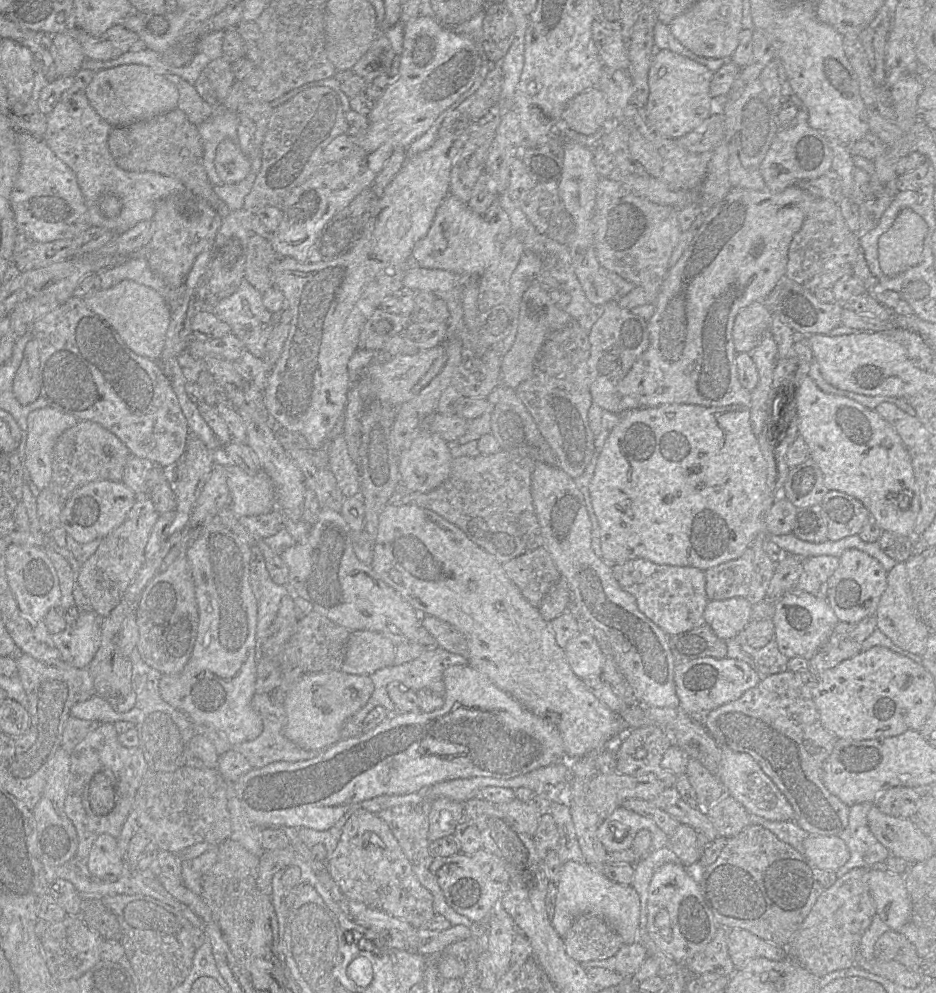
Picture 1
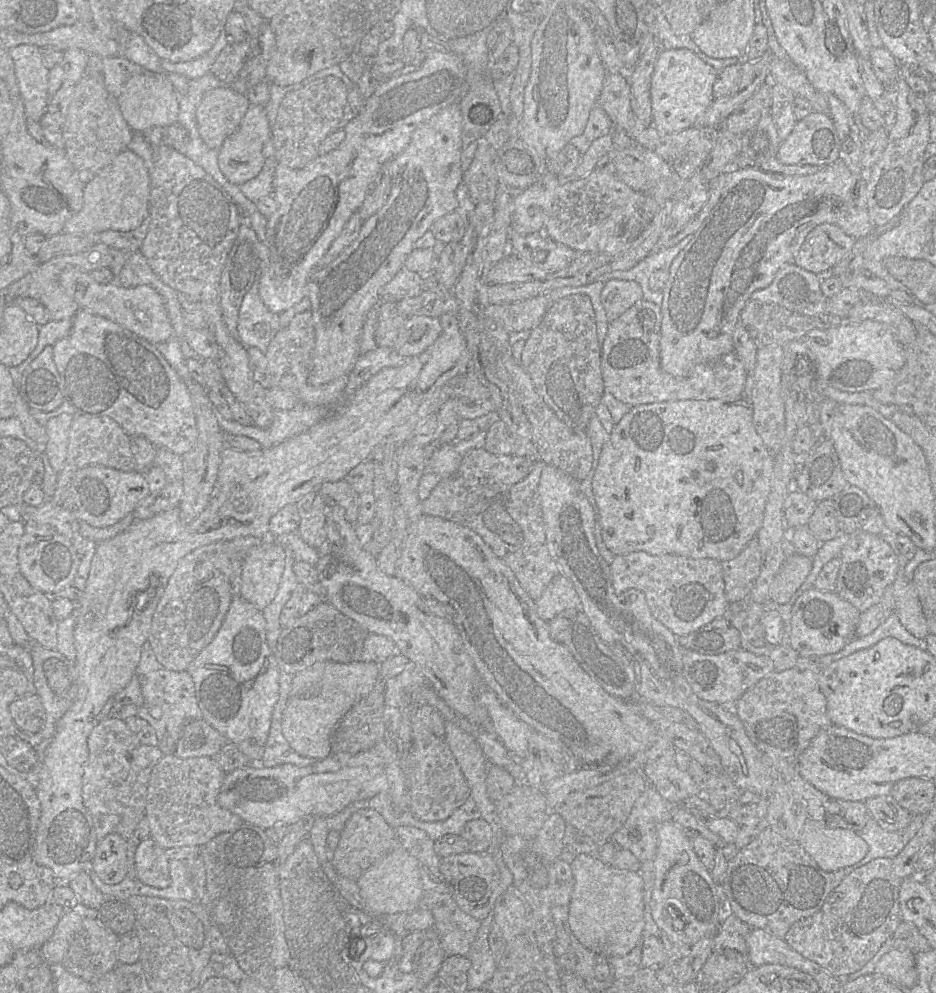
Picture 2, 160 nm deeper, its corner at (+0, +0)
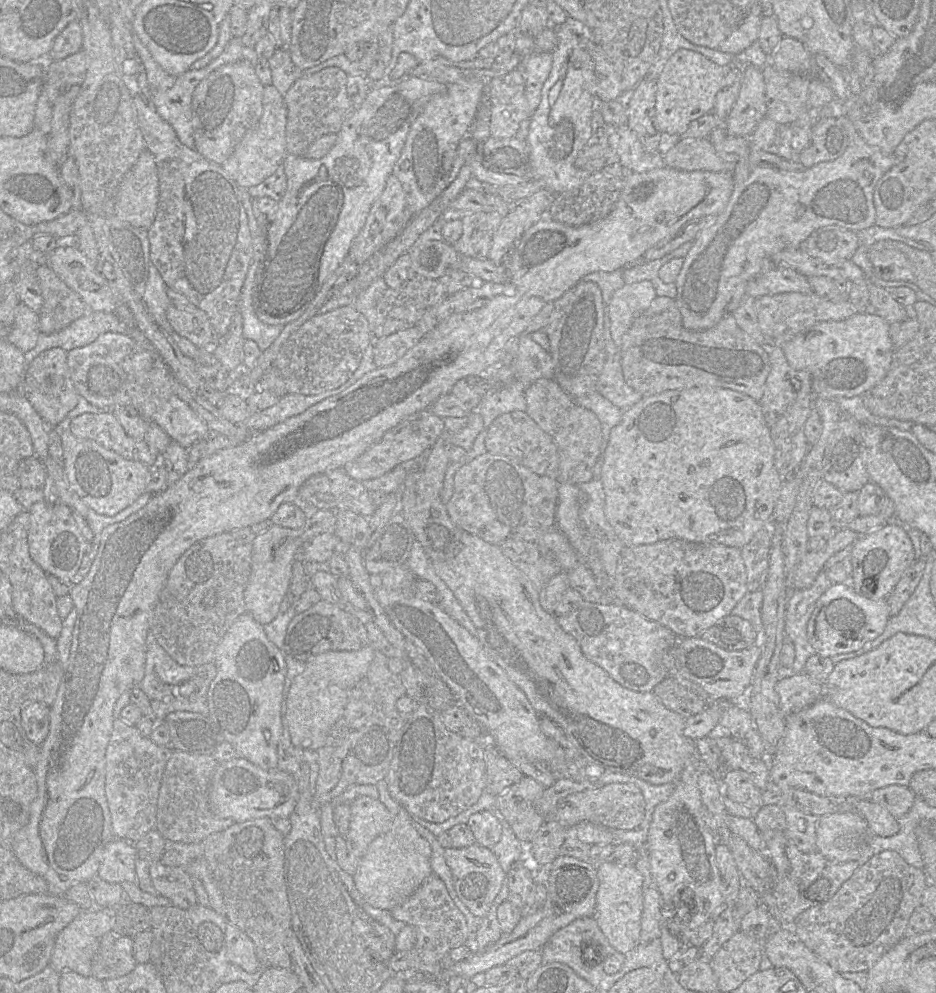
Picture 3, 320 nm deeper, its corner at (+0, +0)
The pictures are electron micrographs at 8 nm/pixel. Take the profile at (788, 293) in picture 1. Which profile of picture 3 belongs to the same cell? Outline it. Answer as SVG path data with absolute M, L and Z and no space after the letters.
M772 256L762 261L757 275L749 280L746 293L753 298L785 292L810 293L808 277L795 269L775 261Z

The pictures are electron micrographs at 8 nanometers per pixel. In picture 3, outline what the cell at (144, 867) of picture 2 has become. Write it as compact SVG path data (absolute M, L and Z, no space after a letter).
M158 860L150 865L150 877L157 892L168 898L172 905L181 909L188 909L198 903L196 893L193 888L193 880L186 872L185 868L181 866L167 866Z

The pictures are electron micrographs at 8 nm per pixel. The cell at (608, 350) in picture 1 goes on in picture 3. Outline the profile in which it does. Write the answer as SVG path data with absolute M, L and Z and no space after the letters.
M657 296L650 306L634 320L623 335L620 353L626 383L643 397L671 390L711 386L745 393L759 402L764 394L765 383L771 370L769 349L758 344L744 332L737 325L733 313L724 316L711 328L689 330L682 324L682 317L675 299L666 296Z

